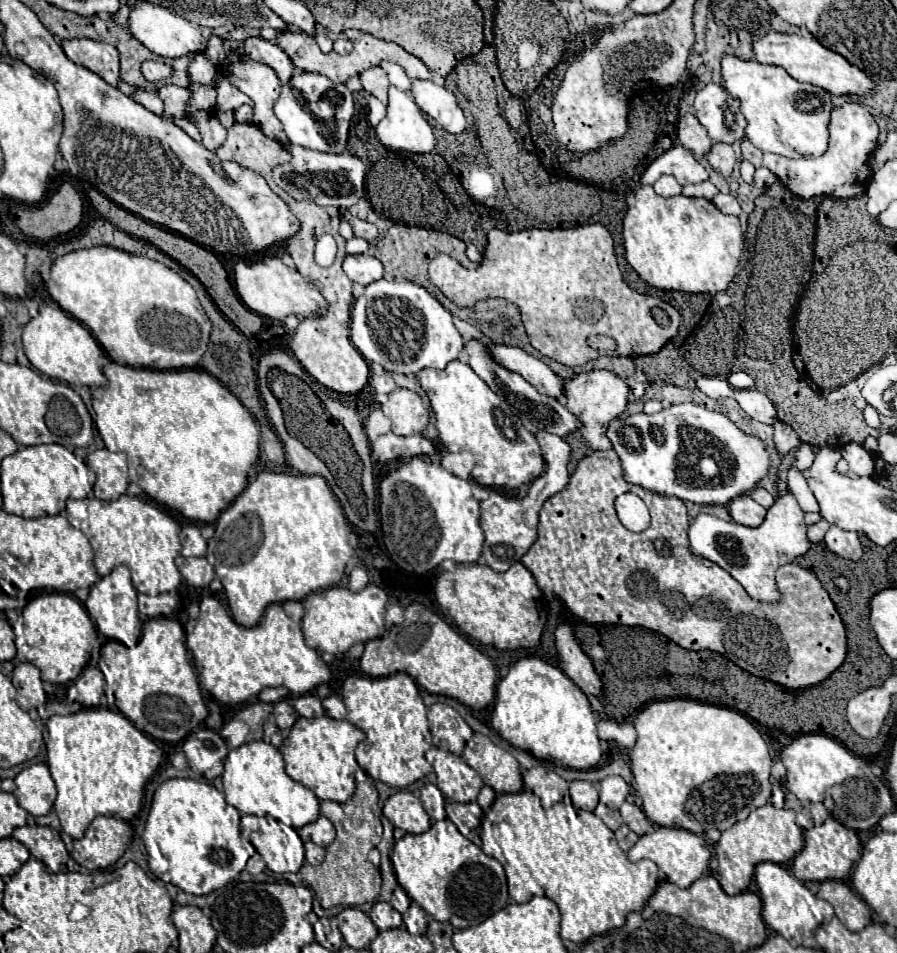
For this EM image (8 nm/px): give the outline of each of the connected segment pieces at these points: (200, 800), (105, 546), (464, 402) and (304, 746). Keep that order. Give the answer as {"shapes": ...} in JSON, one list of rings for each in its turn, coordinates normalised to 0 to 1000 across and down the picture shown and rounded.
{"shapes":[[[[201,815],[183,820],[172,832],[158,874],[167,914],[214,939],[232,939],[254,929],[283,897],[283,891],[270,887],[268,860],[265,849],[254,845],[236,822]]],[[[136,519],[129,526],[76,524],[74,545],[98,563],[109,603],[120,603],[129,593],[140,593],[147,601],[149,616],[163,624],[190,622],[203,612],[203,603],[194,591],[203,578],[198,563],[201,551],[183,534],[145,519]]],[[[508,377],[499,381],[495,389],[475,385],[466,389],[466,400],[479,421],[495,471],[502,475],[533,475],[531,492],[526,494],[528,505],[535,509],[577,511],[604,496],[606,482],[598,459],[586,452],[580,438],[564,427],[564,423],[526,389],[524,383]]],[[[366,750],[355,754],[332,752],[332,757],[326,761],[321,773],[312,784],[319,799],[319,811],[328,820],[348,828],[355,838],[384,843],[395,832],[397,824],[395,811],[399,807],[399,801],[395,796],[395,786],[406,773],[408,773],[406,767],[401,767],[397,761],[388,757],[377,757]]]]}

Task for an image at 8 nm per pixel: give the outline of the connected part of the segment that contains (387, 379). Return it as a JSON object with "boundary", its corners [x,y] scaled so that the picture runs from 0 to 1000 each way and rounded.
{"boundary":[[[417,393],[415,404],[424,412],[435,412],[437,408],[441,408],[441,402],[439,402],[439,398],[435,393]]]}

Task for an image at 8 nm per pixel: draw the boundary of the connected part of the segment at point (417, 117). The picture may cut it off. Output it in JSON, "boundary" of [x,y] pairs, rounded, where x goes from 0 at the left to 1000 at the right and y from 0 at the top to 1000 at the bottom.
{"boundary":[[[433,91],[430,123],[419,131],[419,142],[428,154],[457,161],[477,161],[484,156],[484,140],[473,119],[455,95]]]}

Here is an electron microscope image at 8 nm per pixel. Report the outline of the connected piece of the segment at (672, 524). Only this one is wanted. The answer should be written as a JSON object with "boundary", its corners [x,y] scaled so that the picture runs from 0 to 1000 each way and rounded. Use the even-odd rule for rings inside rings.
{"boundary":[[[682,471],[662,473],[651,480],[638,496],[631,513],[615,519],[604,530],[600,542],[600,566],[584,582],[582,593],[593,599],[609,626],[622,624],[631,633],[631,645],[640,645],[653,654],[691,654],[727,660],[763,681],[798,683],[825,702],[885,727],[894,727],[916,717],[941,696],[945,685],[941,654],[923,620],[905,599],[885,591],[872,593],[865,610],[874,631],[863,635],[843,633],[814,601],[769,578],[765,530],[758,524],[736,524],[736,519],[727,519],[716,511],[696,507],[689,477]],[[696,515],[709,517],[725,534],[727,549],[716,559],[700,557],[687,542],[685,524]]]}

